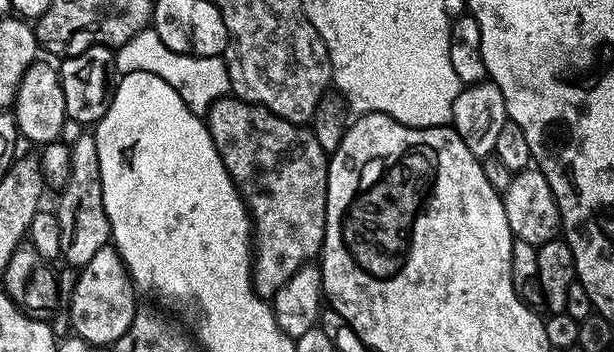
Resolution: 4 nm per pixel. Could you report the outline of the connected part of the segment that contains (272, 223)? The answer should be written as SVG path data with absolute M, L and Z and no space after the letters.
M224 97L208 108L205 122L217 153L229 177L241 189L243 201L253 224L253 282L261 297L273 297L308 261L323 249L327 224L328 152L321 149L317 137L306 126L285 121L256 103Z

